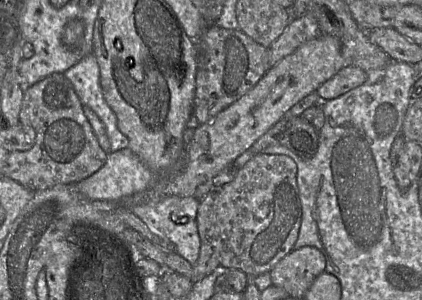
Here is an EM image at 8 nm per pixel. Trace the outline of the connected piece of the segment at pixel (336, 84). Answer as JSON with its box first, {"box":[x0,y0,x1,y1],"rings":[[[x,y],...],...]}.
{"box":[315,66,367,100],"rings":[[[345,66],[334,76],[323,82],[315,92],[321,100],[329,100],[362,85],[367,79],[367,72],[356,66]]]}

